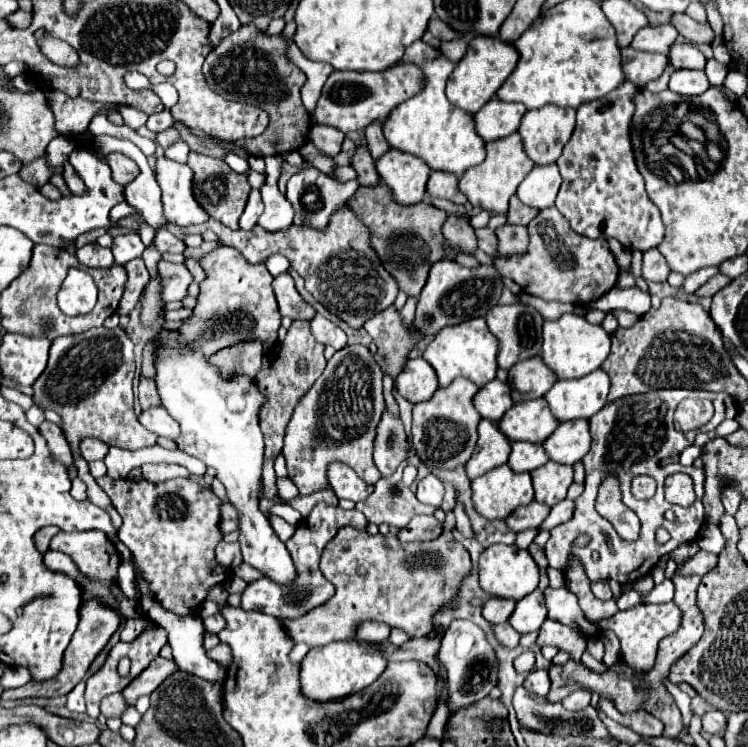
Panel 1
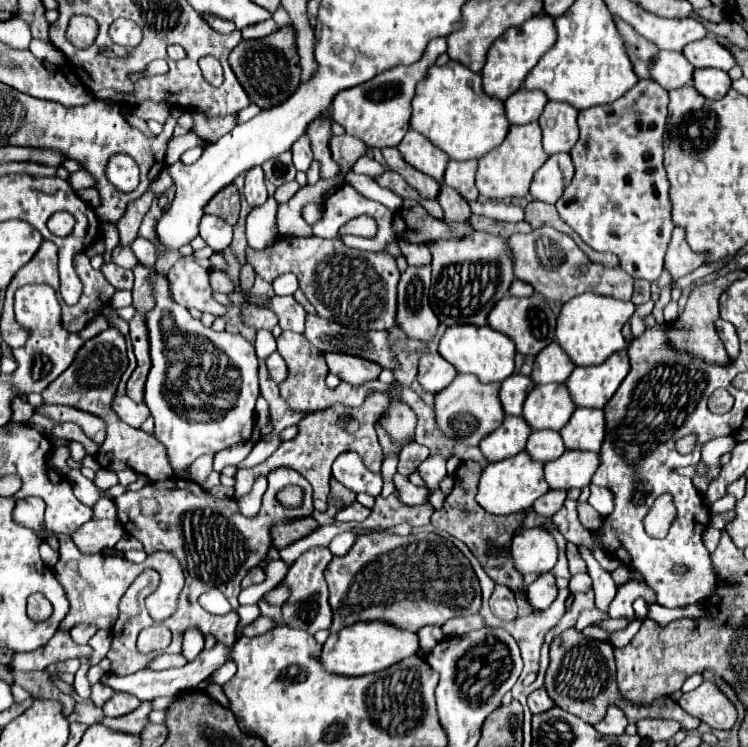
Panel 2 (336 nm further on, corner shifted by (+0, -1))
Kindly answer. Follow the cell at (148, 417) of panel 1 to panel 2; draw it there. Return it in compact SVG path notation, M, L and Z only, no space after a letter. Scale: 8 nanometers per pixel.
M128 396L114 398L112 408L132 428L140 428L146 422L146 418L150 416L150 410L146 404L134 404Z

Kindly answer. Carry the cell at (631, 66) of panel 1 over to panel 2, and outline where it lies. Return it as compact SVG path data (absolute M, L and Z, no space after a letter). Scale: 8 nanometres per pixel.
M660 52L650 66L650 76L664 88L674 90L692 82L694 66L680 52Z

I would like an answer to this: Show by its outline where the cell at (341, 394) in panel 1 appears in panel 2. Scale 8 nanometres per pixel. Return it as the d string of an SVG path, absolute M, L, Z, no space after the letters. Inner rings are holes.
M370 392L366 402L360 408L350 410L346 406L330 406L326 410L306 414L296 424L298 434L292 440L282 442L280 448L268 460L264 460L262 464L258 464L254 468L242 468L242 470L236 472L234 494L236 496L250 494L258 476L268 476L270 470L276 470L276 468L284 466L284 468L294 468L296 472L300 472L312 484L312 488L314 488L314 494L312 494L314 508L316 510L326 510L326 500L328 500L328 492L330 492L330 466L332 466L332 462L338 454L358 452L358 456L368 466L368 470L380 472L382 448L378 444L374 424L384 410L386 410L386 396L382 392ZM338 410L342 410L342 416L340 416Z

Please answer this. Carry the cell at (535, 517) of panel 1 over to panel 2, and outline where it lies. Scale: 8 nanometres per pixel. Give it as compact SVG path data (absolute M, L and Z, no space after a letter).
M550 490L542 498L538 498L538 502L534 502L532 508L534 508L534 512L538 516L550 518L550 516L554 516L562 508L564 500L566 500L566 490Z

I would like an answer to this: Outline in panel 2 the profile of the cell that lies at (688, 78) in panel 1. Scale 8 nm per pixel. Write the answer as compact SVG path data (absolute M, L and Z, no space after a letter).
M706 68L706 70L694 70L694 78L692 78L692 86L706 98L710 100L718 100L722 96L726 96L726 92L730 90L732 80L728 78L726 72L722 70L714 70L714 68Z

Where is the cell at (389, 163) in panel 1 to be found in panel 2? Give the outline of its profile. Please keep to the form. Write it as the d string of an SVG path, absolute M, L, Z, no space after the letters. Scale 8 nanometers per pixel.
M408 130L404 140L400 142L398 150L410 166L432 176L436 182L442 182L444 170L446 170L446 164L448 164L448 156L440 148L430 144L422 134Z

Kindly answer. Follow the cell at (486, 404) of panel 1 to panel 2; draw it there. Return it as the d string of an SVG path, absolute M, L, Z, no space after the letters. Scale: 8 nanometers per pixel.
M524 374L508 376L500 388L500 402L504 412L510 416L520 416L522 404L532 388L534 388L534 382L530 380L530 376L524 376Z

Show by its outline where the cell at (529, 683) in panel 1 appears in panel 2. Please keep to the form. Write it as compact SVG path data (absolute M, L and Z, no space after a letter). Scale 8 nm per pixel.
M538 688L528 696L528 708L532 714L540 714L544 710L550 710L552 706L554 706L554 702L550 700L550 696L546 694L544 688Z

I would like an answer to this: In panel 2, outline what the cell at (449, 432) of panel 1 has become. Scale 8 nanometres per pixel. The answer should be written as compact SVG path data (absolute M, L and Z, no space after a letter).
M458 374L454 382L436 394L434 398L434 412L436 412L436 426L448 438L456 438L462 444L478 446L480 440L496 430L504 420L504 410L498 400L500 384L482 384L474 374Z

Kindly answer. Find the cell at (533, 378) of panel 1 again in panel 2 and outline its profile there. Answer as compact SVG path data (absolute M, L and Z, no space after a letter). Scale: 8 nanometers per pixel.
M552 342L550 346L546 346L546 350L542 350L542 354L536 356L534 368L532 368L532 380L538 386L552 384L552 382L562 384L572 374L572 370L574 370L574 364L568 358L568 354L564 354L564 350L560 350L560 346Z

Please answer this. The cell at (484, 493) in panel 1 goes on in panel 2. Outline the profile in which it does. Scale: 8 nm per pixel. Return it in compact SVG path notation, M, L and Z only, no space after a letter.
M520 452L512 458L488 464L480 476L480 488L476 496L478 504L492 514L516 514L516 512L524 512L532 508L532 504L550 490L544 480L542 468L544 464L530 460L526 452Z

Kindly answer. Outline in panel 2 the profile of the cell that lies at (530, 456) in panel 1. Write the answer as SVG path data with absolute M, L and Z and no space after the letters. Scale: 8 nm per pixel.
M540 430L540 432L532 432L526 444L526 452L530 454L532 460L538 462L550 462L556 460L558 456L564 454L564 442L560 438L558 432L554 430Z

